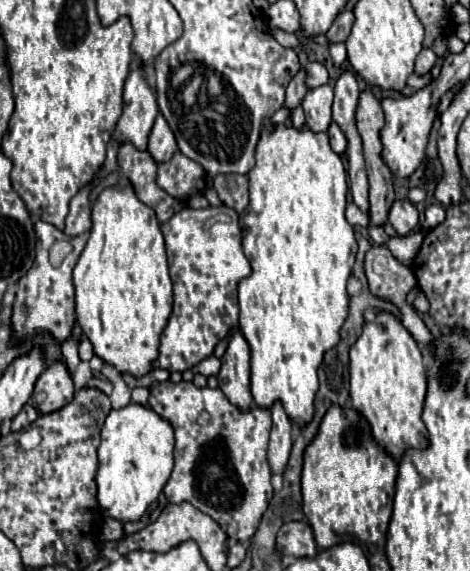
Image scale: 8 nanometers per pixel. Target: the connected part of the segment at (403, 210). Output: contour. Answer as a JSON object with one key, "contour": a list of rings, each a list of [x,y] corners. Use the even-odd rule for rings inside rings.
{"contour":[[[394,201],[390,211],[392,215],[388,213],[388,221],[392,223],[398,235],[408,235],[418,225],[418,211],[410,201]]]}

